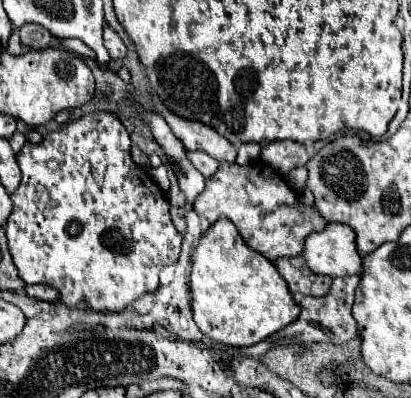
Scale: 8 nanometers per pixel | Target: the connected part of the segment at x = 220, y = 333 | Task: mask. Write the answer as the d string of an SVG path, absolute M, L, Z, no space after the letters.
M226 217L210 225L192 253L190 299L198 329L222 345L254 345L298 317L298 305L274 263L250 249Z

